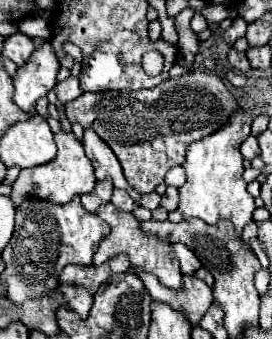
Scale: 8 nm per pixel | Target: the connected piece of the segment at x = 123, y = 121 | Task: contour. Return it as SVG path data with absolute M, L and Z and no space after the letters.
M193 69L177 79L167 79L159 83L157 87L151 89L141 89L141 91L101 91L101 93L83 93L81 97L73 99L71 103L65 103L65 115L71 123L81 123L83 127L91 127L117 155L123 175L127 183L139 191L139 193L151 193L159 183L163 183L165 173L173 165L181 165L185 161L185 151L187 147L211 135L217 131L233 111L239 109L237 99L227 91L223 79L215 75L213 71L199 71Z

